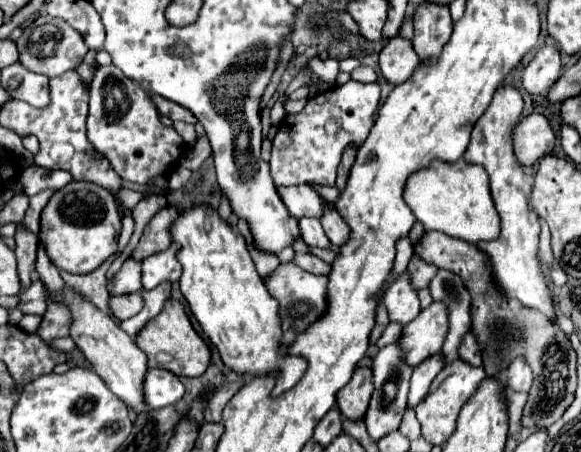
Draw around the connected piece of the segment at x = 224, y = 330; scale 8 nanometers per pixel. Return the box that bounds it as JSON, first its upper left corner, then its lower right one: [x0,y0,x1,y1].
[170,203,306,397]

